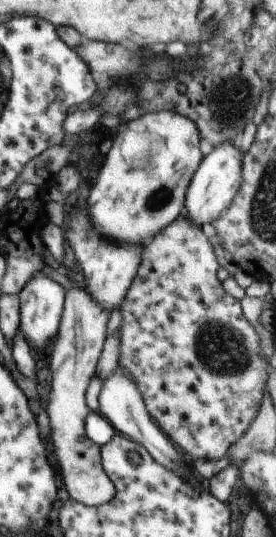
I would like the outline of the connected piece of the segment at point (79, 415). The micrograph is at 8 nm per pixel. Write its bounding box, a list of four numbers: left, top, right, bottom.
[40,283,115,506]

